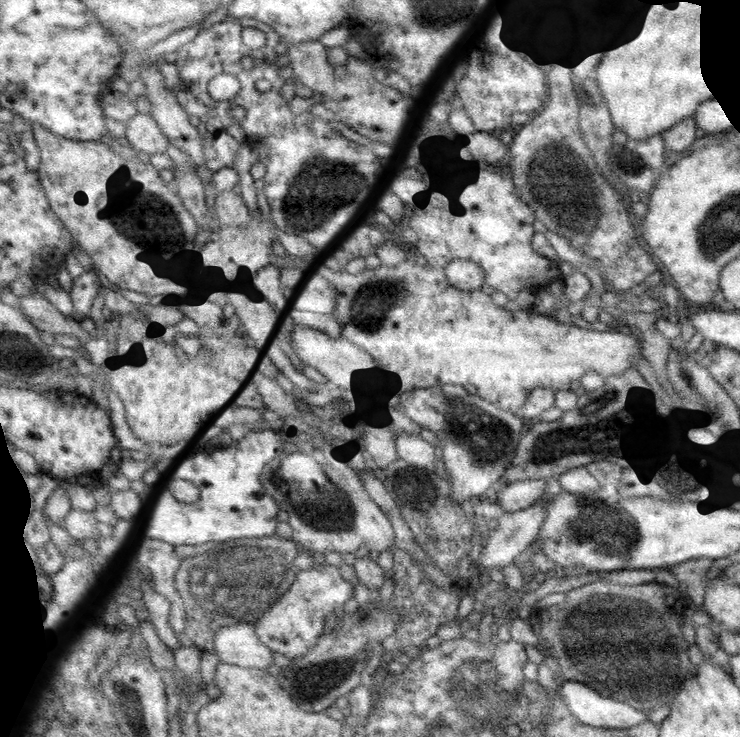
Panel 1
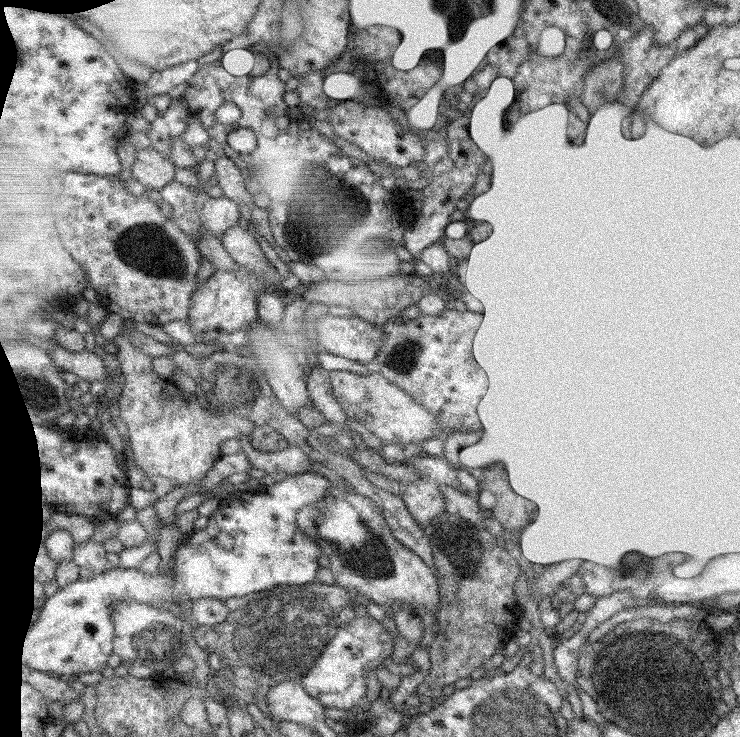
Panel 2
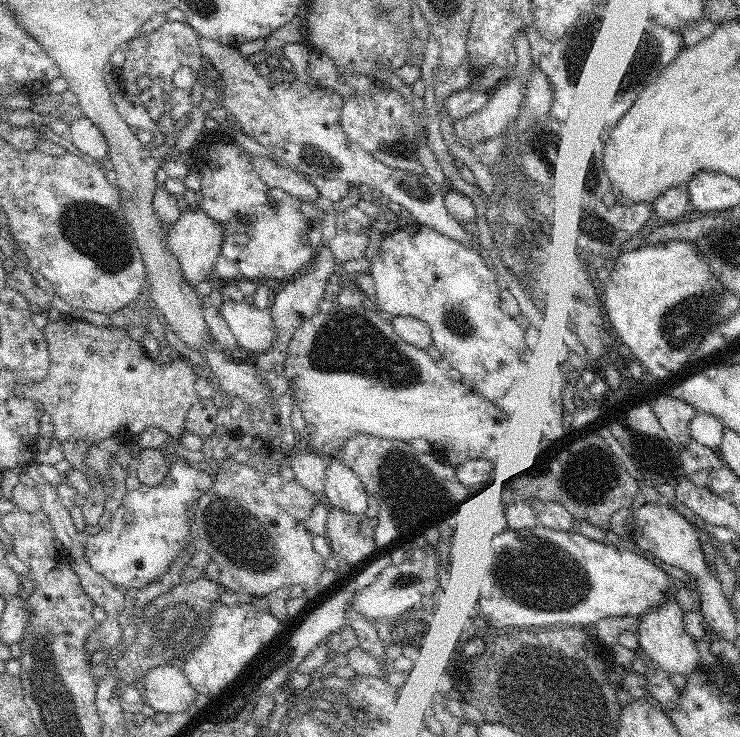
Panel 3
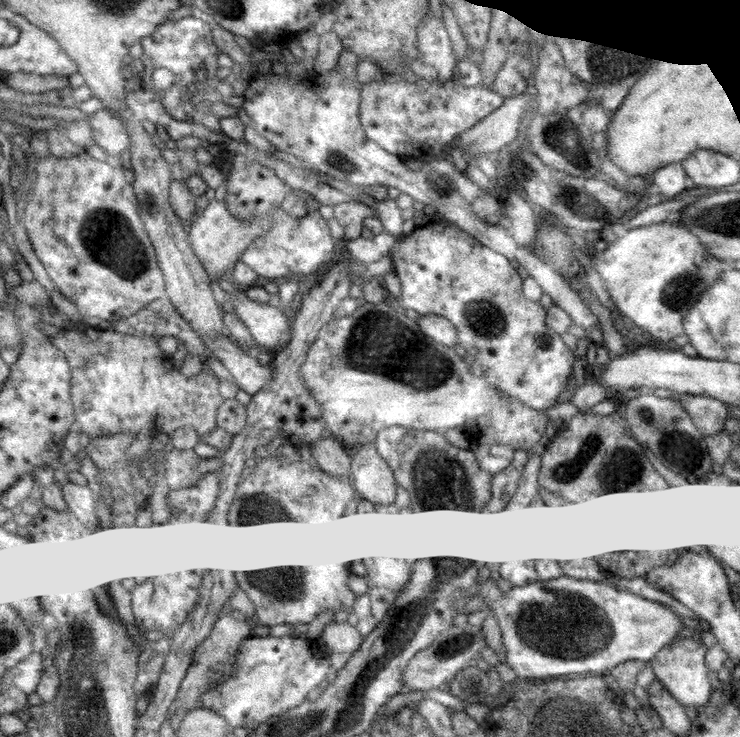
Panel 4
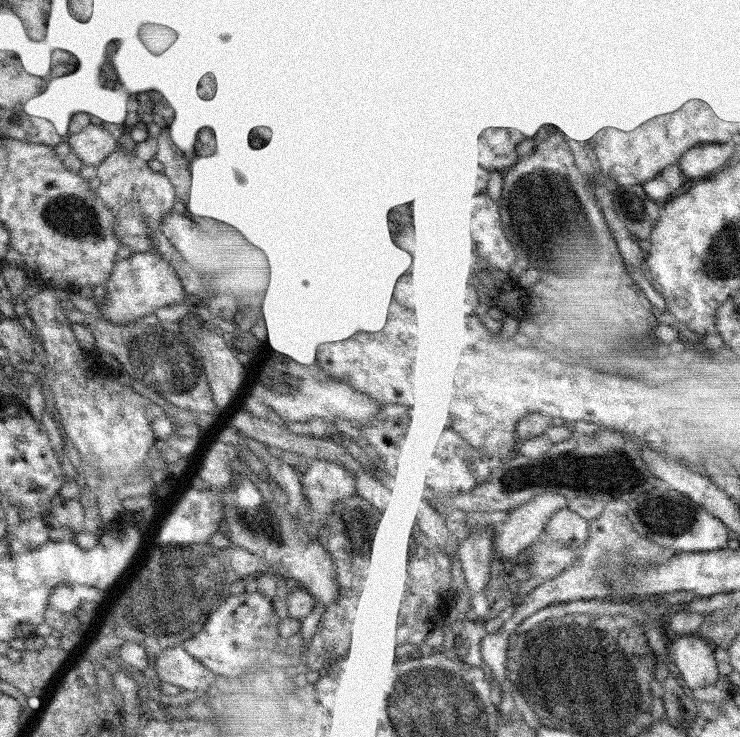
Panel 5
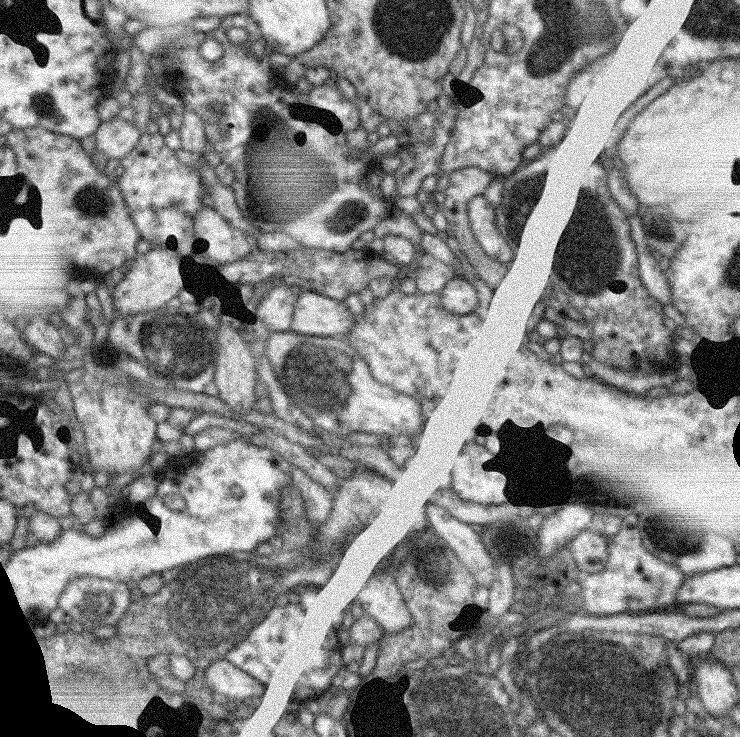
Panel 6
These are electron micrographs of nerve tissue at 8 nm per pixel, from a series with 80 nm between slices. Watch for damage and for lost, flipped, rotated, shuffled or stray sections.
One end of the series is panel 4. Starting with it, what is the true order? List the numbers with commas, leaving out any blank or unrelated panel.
4, 3, 1, 2, 5, 6

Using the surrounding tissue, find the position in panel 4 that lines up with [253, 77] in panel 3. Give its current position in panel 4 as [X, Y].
[274, 77]

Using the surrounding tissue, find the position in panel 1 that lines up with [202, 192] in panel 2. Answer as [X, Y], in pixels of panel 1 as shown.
[195, 164]

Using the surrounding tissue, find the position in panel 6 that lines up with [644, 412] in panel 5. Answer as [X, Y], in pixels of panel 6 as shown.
[656, 429]

